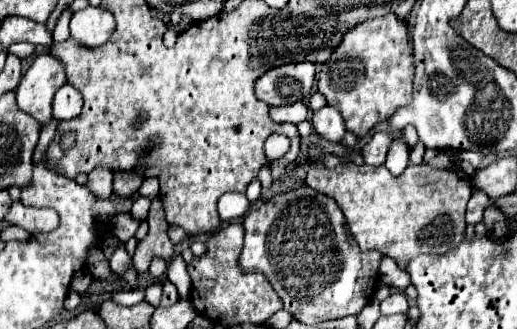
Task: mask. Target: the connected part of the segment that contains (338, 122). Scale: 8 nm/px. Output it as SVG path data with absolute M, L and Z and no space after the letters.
M325 105L321 111L317 111L313 117L311 117L311 123L315 127L315 131L331 141L331 143L341 143L341 139L345 137L347 129L345 129L345 121L341 117L341 113L329 105Z

